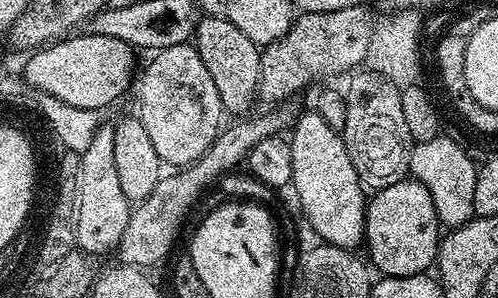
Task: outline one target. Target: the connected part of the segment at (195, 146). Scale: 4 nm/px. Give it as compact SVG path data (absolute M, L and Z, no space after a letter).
M191 43L170 46L157 51L151 58L153 60L145 66L144 73L141 76L139 73L134 88L140 99L138 119L146 134L150 134L150 142L154 142L160 161L165 165L187 166L203 156L222 127L218 89Z

